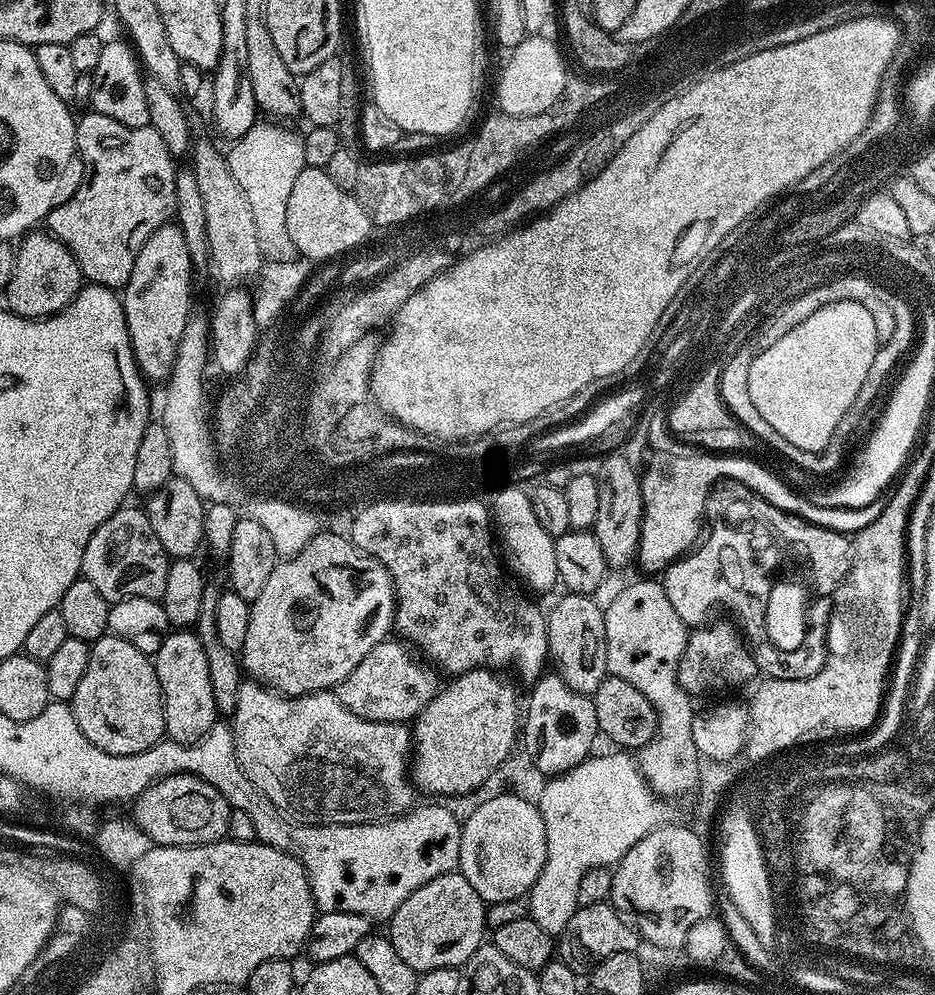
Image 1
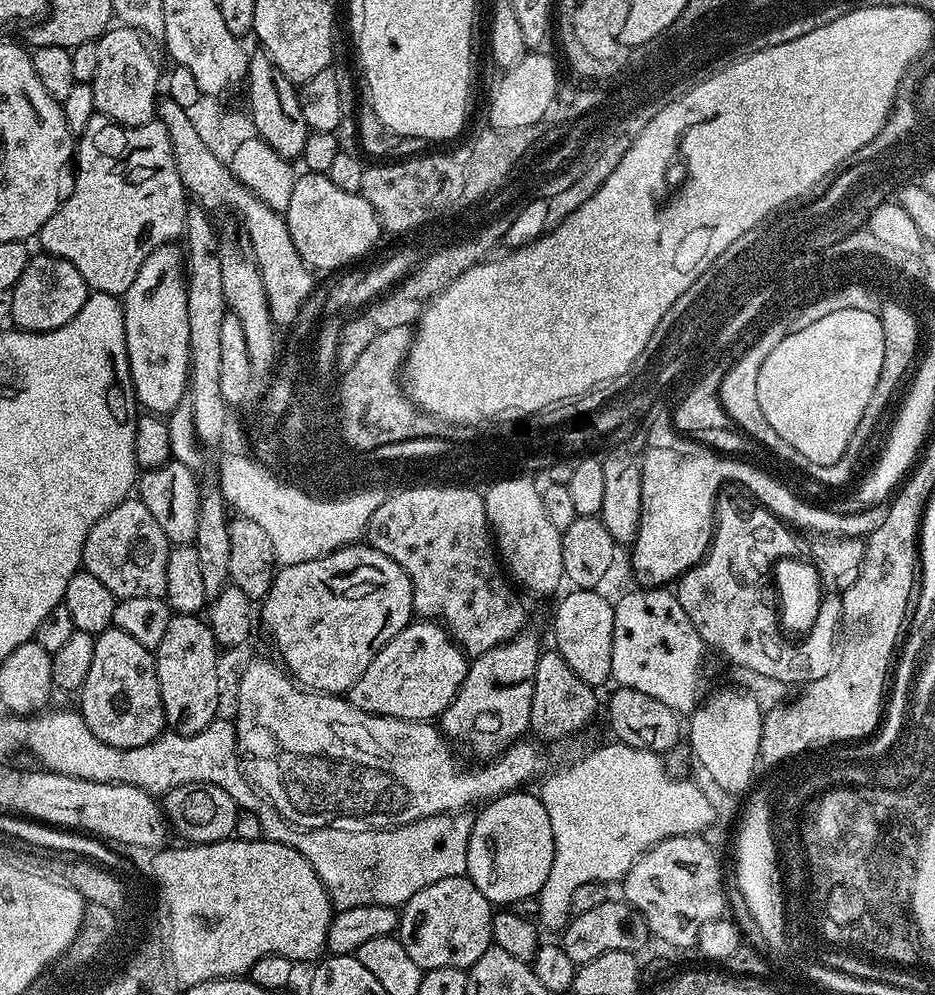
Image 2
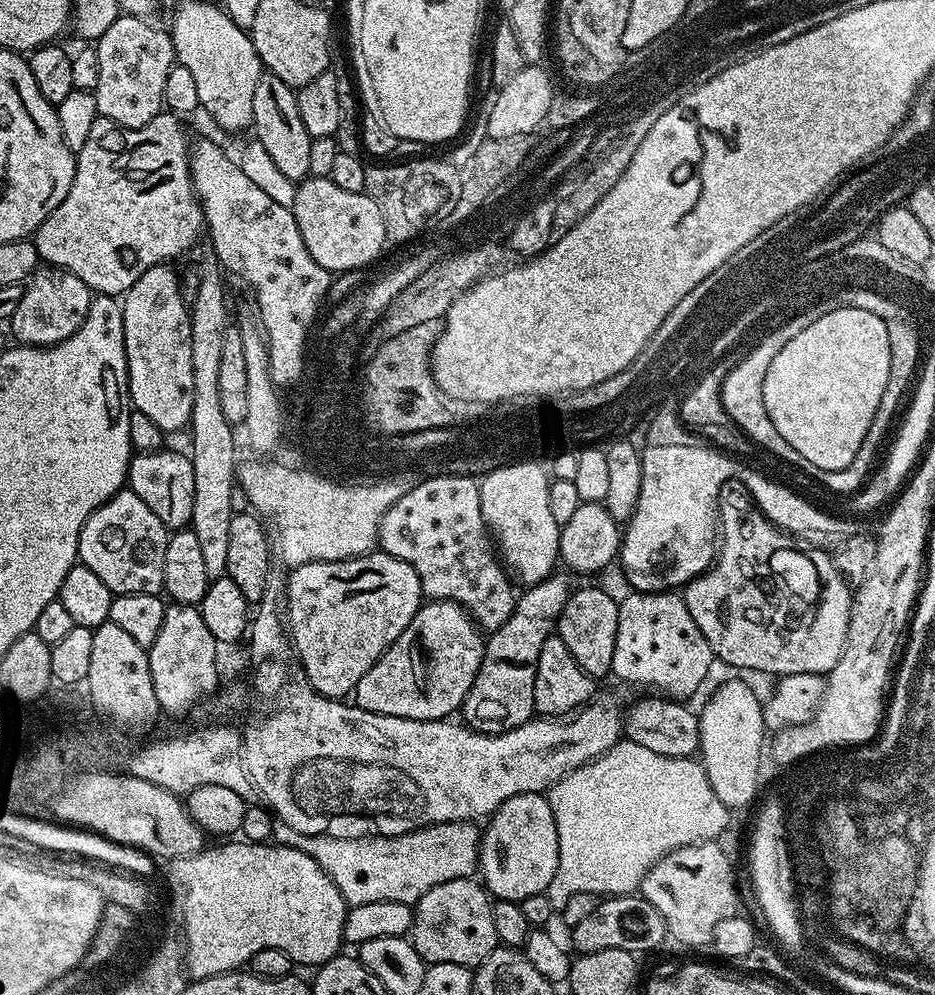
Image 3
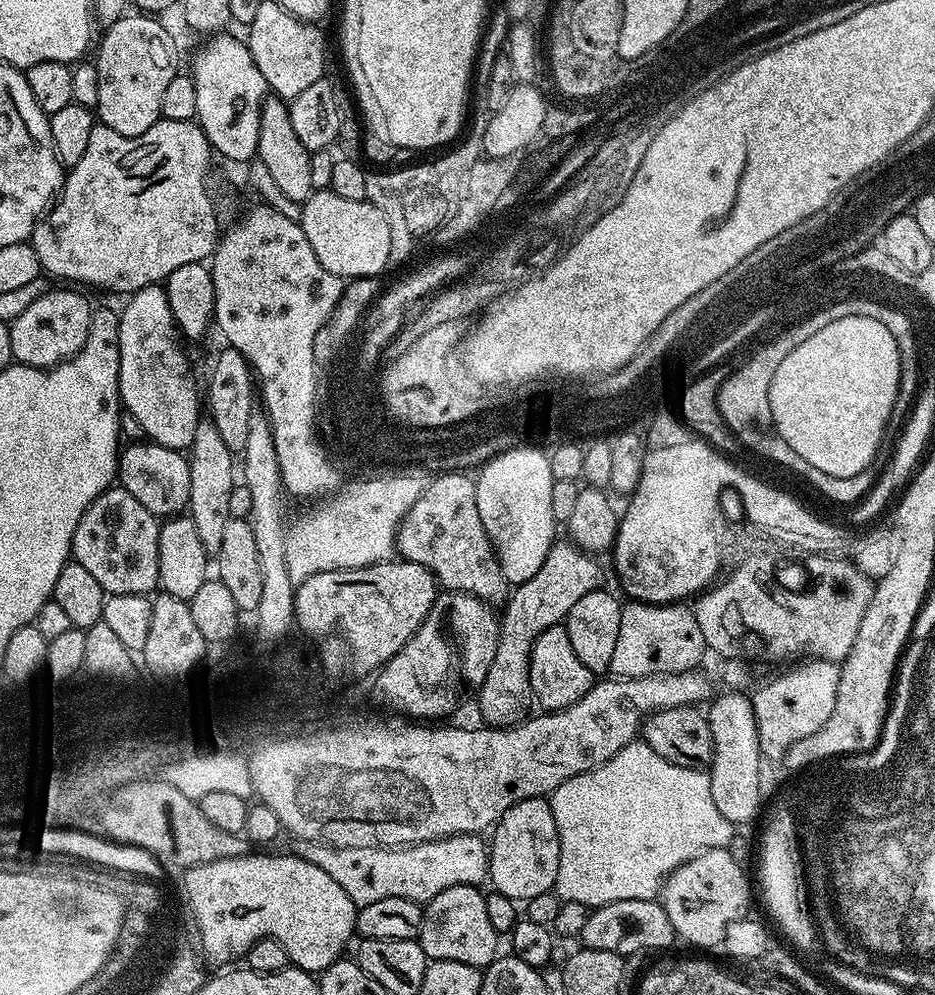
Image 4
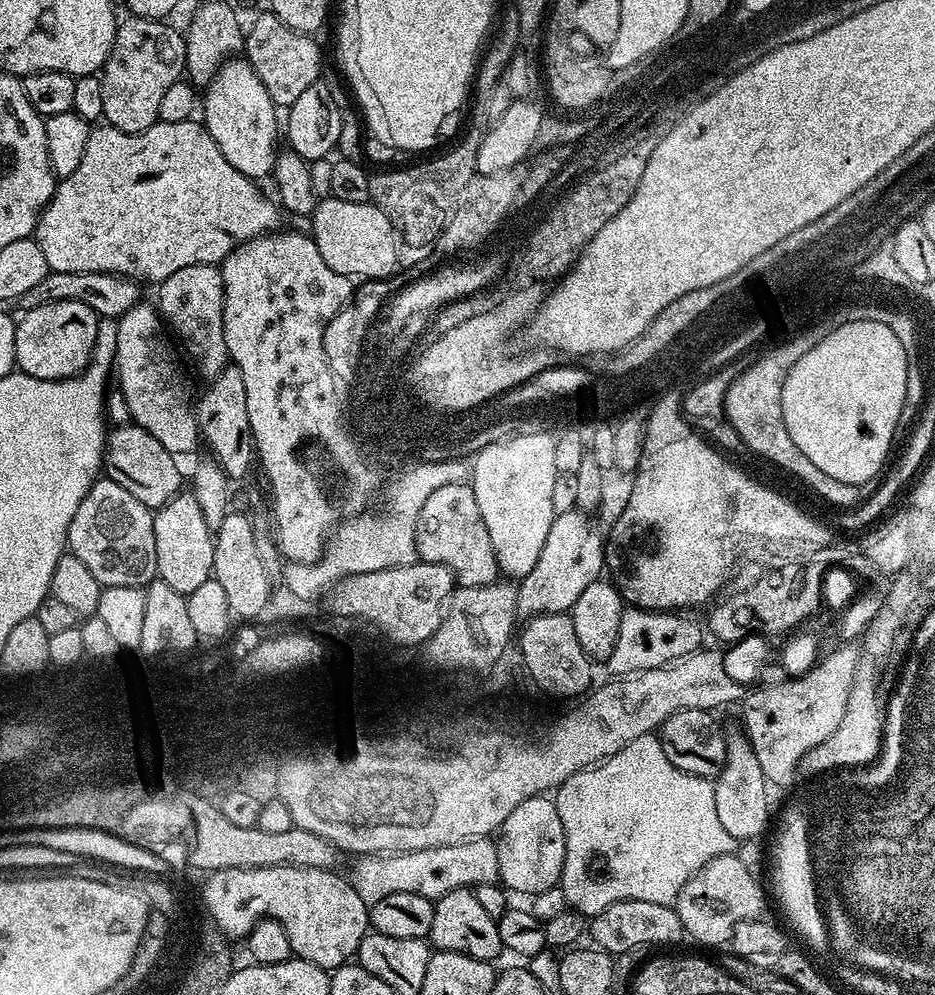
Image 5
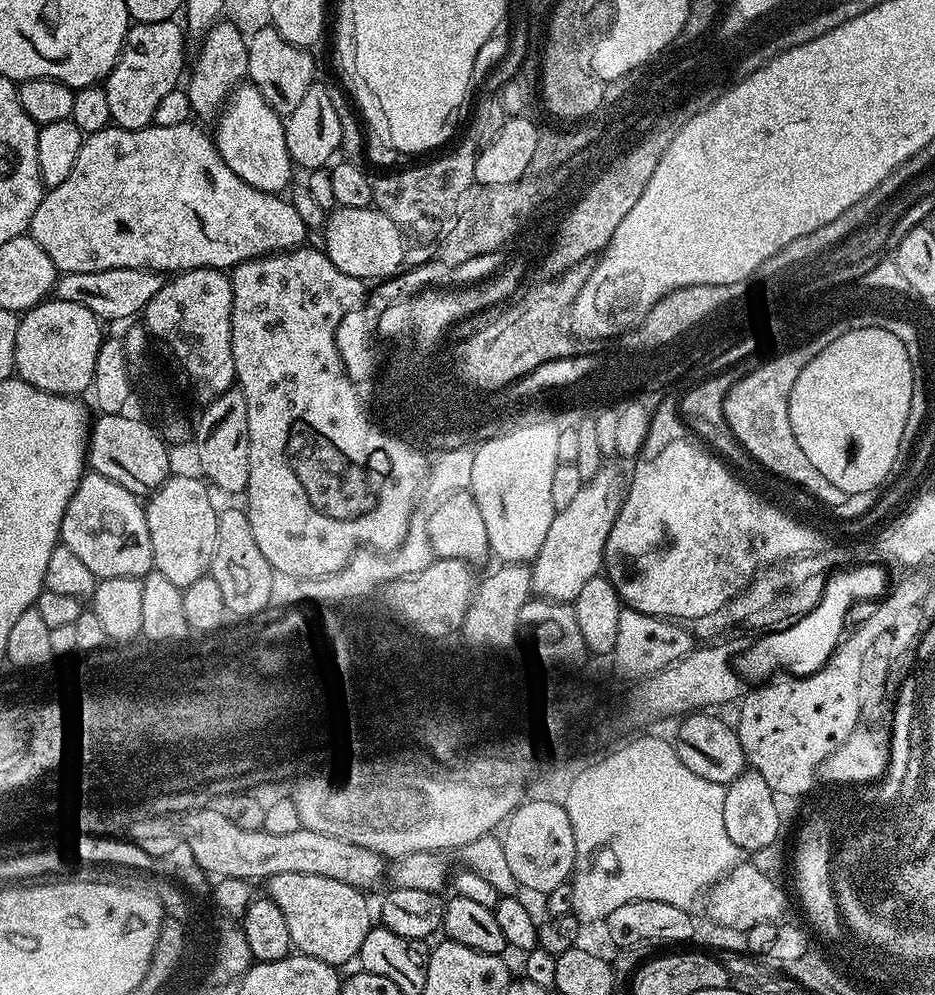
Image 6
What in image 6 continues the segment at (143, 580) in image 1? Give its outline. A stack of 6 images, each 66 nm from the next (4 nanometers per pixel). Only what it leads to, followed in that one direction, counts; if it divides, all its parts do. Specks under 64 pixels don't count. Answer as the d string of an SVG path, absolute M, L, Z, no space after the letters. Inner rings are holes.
M88 470L81 475L78 486L66 506L66 514L62 518L60 540L88 567L100 580L110 578L141 579L153 571L154 550L150 546L150 526L146 526L145 505L141 497L134 495L126 486L118 486L118 482L110 482L102 474Z

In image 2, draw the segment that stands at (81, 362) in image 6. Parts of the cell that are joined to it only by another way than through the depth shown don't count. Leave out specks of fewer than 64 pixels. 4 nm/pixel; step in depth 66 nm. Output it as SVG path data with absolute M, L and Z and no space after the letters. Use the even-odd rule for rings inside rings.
M33 255L29 259L26 270L22 270L22 278L18 278L12 288L10 320L11 323L16 323L13 325L17 329L26 332L53 332L66 326L66 322L70 322L70 318L74 318L78 310L82 310L90 289L82 274L78 274L78 270L70 266L70 262L57 256L39 255Z

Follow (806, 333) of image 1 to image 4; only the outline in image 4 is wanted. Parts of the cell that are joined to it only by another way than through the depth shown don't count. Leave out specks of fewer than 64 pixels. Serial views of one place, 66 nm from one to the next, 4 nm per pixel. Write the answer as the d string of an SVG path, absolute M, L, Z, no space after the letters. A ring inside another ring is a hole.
M866 316L838 318L837 321L832 321L828 326L824 326L822 330L818 330L816 334L810 334L810 338L806 338L806 342L802 342L800 346L794 346L794 350L790 350L790 354L786 354L782 366L778 366L778 370L774 370L774 382L770 382L770 392L772 393L772 408L776 408L776 420L780 420L780 432L784 432L784 436L788 436L788 444L792 444L792 448L796 448L796 452L804 452L804 456L808 456L808 460L812 460L812 464L820 464L823 472L828 472L830 475L836 472L834 478L854 478L859 472L869 471L873 465L868 456L873 456L876 452L881 451L880 439L884 434L886 435L888 419L892 415L896 395L900 390L901 373L902 363L898 342L895 341L894 334L882 322Z

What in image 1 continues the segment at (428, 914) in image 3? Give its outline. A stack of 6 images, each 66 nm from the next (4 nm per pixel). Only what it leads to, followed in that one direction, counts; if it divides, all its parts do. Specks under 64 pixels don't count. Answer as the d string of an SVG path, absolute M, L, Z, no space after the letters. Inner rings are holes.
M459 870L447 872L414 890L407 896L386 924L386 935L394 950L404 959L406 966L410 966L417 972L423 974L433 972L439 968L463 969L468 959L485 943L486 932L486 905L482 898L478 898L478 890L466 882Z

